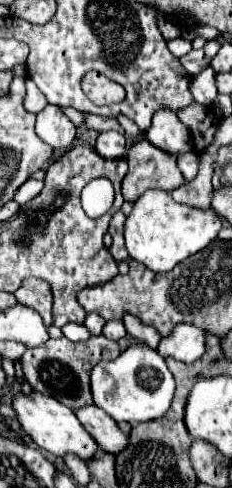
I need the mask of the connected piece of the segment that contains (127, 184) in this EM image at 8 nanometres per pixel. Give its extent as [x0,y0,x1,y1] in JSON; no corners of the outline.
[122,138,184,200]

